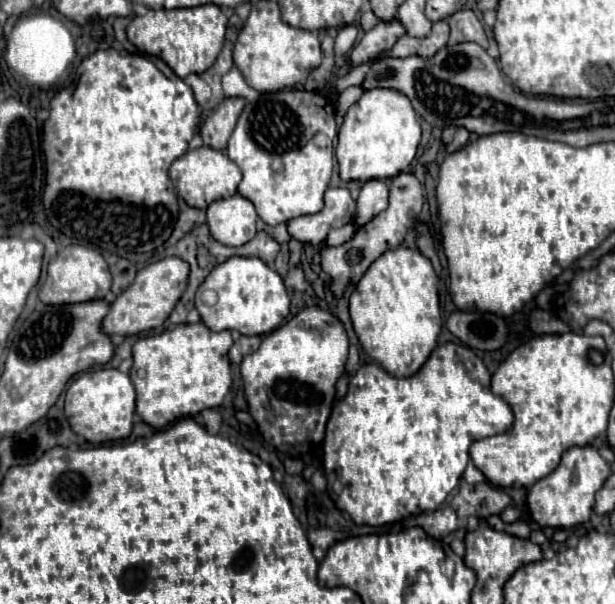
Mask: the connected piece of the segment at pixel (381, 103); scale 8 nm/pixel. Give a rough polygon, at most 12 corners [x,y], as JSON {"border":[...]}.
{"border":[[364,91],[344,115],[340,179],[410,167],[420,117],[406,95]]}

